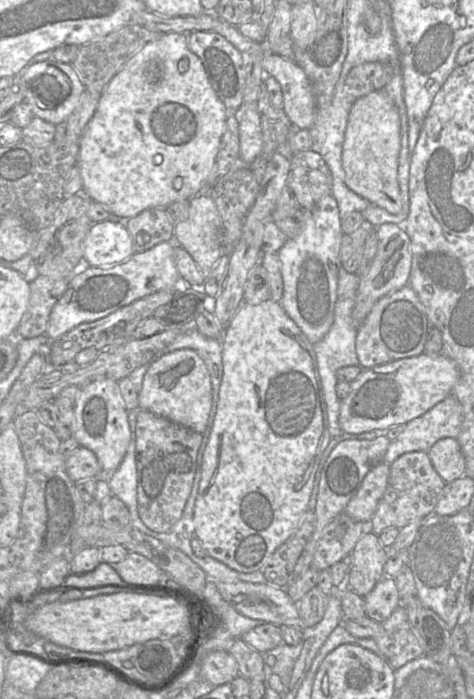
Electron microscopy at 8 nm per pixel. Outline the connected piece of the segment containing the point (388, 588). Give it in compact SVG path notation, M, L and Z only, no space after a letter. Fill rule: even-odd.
M383 577L373 590L362 597L365 604L365 614L378 623L387 620L393 611L400 606L400 597L394 578Z

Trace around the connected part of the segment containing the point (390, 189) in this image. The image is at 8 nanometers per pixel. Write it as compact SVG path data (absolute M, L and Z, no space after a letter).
M381 88L354 101L344 133L341 160L346 186L371 205L392 214L402 211L397 172L401 150L400 131L406 135L407 130L406 108L398 110L385 89Z

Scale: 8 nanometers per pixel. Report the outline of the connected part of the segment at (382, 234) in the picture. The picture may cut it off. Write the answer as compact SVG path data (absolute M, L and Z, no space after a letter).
M384 223L376 227L377 252L366 272L359 278L355 304L352 310L354 323L359 327L382 297L408 285L412 263L411 242L408 234L395 223Z

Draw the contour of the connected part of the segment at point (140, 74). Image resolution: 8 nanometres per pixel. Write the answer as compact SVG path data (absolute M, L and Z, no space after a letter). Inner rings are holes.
M174 32L163 34L159 39L147 43L141 50L134 54L104 88L98 100L94 116L79 140L79 159L77 166L79 167L83 180L83 194L91 201L103 205L112 216L124 220L133 218L146 209L166 208L171 203L190 200L200 194L206 187L219 151L227 118L227 110L213 90L202 61L188 48L187 34ZM180 60L184 61L181 71L178 66Z

